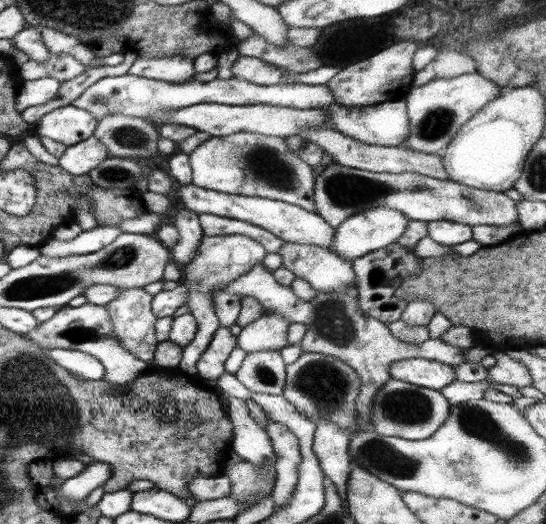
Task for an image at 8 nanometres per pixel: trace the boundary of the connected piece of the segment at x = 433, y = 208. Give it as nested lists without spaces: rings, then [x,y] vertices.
[[[332,163],[318,171],[315,181],[316,213],[336,229],[344,219],[370,207],[390,207],[410,220],[452,221],[468,226],[510,226],[518,223],[517,201],[504,192],[476,189],[454,180],[436,179],[418,172],[374,173]]]

